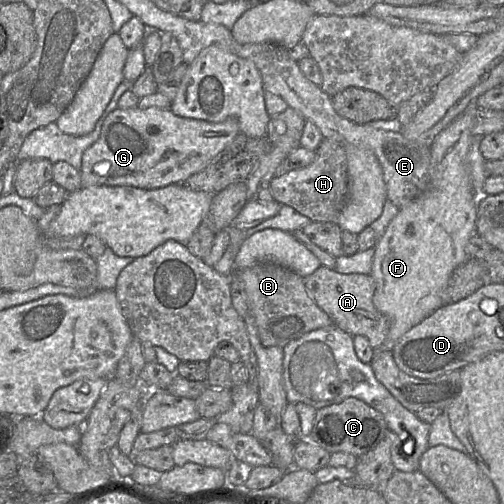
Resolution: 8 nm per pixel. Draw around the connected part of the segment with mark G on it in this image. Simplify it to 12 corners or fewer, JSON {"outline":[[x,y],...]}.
{"outline":[[170,108],[119,109],[81,188],[184,183],[240,134]]}

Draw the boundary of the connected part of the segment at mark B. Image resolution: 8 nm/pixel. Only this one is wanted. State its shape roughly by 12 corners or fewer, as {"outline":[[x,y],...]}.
{"outline":[[264,262],[237,270],[265,347],[334,324],[303,278]]}

